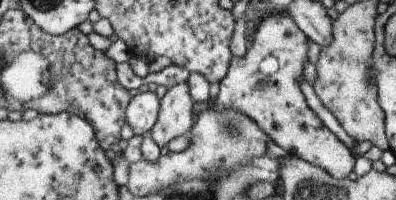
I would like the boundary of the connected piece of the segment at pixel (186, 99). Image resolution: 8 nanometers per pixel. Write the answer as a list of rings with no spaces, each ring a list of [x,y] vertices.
[[[188,83],[174,85],[162,99],[162,111],[152,135],[160,147],[166,147],[178,137],[188,135],[194,129],[196,101],[188,89]]]

